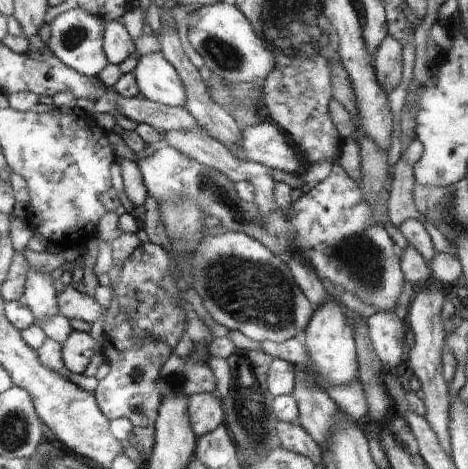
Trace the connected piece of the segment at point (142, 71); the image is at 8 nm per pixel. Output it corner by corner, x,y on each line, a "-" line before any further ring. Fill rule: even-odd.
161,53
142,56
133,71
139,93
167,107
183,107
188,101
184,82

